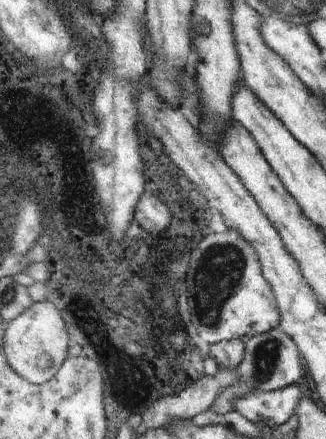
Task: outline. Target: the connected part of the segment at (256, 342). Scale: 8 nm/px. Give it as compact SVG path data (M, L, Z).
M278 326L275 329L269 330L267 333L253 336L248 339L245 343L245 353L242 362L235 368L237 371L237 381L232 383L230 386L223 388L221 393L218 393L216 400L212 403L209 408L212 412L218 414L226 414L235 410L234 403L235 399L245 397L249 393L254 392L268 392L277 391L290 385L297 385L300 376L305 373L305 364L302 362L301 352L298 350L296 343L290 338L290 335L284 334L284 331Z

